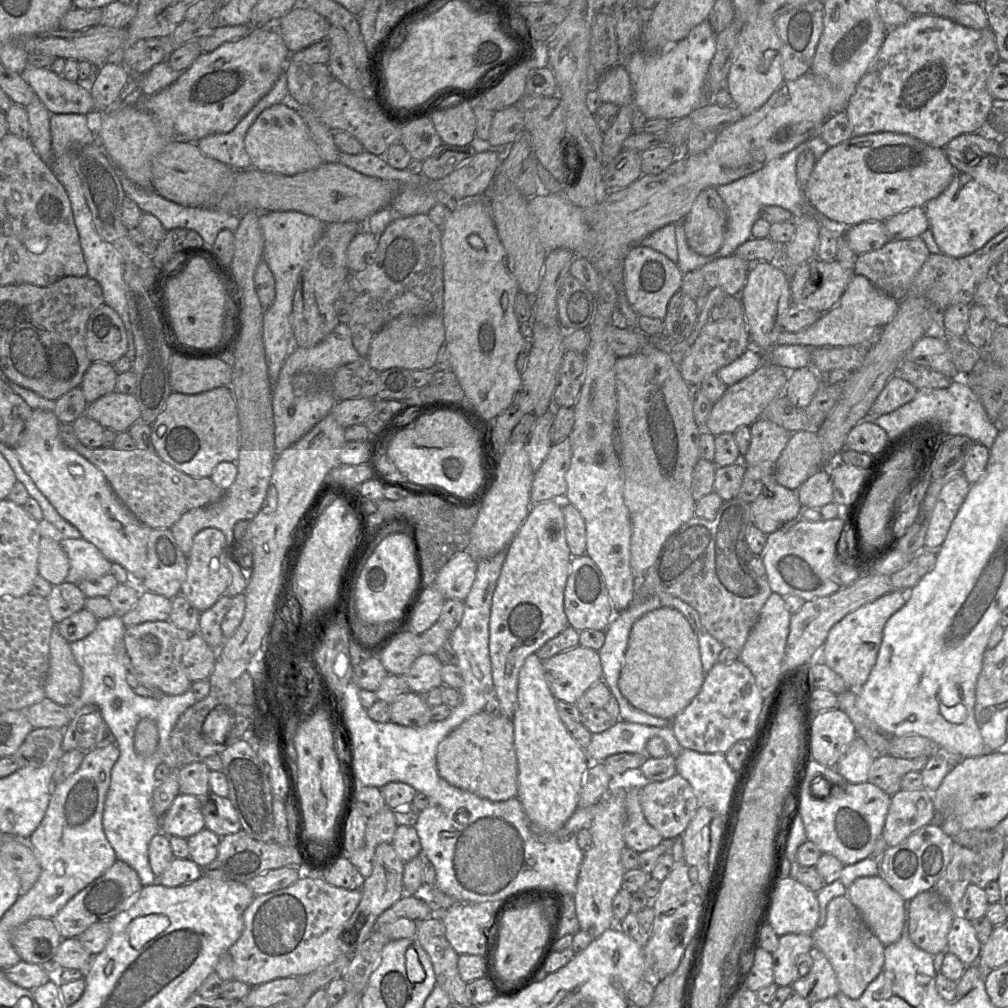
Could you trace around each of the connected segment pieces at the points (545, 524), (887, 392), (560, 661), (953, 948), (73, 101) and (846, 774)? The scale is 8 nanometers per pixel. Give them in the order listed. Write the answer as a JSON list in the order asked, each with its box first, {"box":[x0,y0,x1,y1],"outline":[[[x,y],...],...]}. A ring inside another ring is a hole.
[{"box":[489,500,572,719],"outline":[[[549,500],[532,505],[526,519],[506,549],[506,557],[492,597],[490,611],[489,654],[494,695],[500,702],[502,715],[508,718],[512,719],[517,709],[519,672],[525,659],[569,626],[563,602],[572,558],[566,540],[561,504],[555,500]]]},{"box":[870,376,917,417],"outline":[[[895,376],[891,377],[873,403],[870,415],[879,417],[896,410],[910,402],[917,391],[909,382]]]},{"box":[543,644,603,704],"outline":[[[580,644],[544,660],[543,668],[554,697],[571,704],[603,680],[598,651]]]},{"box":[947,914,982,966],"outline":[[[956,914],[948,934],[947,951],[956,955],[966,966],[970,966],[978,963],[982,945],[971,921]]]},{"box":[21,66,95,114],"outline":[[[28,66],[21,74],[50,114],[84,114],[95,110],[95,104],[90,90],[82,83],[70,82],[49,68]]]},{"box":[834,736,875,783],"outline":[[[856,736],[834,768],[849,783],[864,783],[868,781],[868,772],[874,759],[875,755],[865,741]]]}]

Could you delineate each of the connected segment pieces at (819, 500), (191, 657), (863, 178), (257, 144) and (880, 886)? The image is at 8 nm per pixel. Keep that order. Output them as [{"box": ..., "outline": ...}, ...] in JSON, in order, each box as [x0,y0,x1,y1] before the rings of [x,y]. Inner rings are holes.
[{"box":[797,469,833,507],"outline":[[[820,469],[798,488],[797,493],[803,507],[822,507],[833,502],[829,469]]]},{"box":[182,632,217,682],"outline":[[[195,632],[187,640],[182,655],[185,672],[192,682],[209,679],[217,660],[217,650]]]},{"box":[803,132,956,226],"outline":[[[878,132],[851,139],[829,147],[816,161],[803,193],[813,208],[828,219],[853,226],[867,221],[886,221],[914,207],[923,207],[949,186],[956,174],[944,149],[931,147],[922,141],[893,132]]]},{"box":[244,104,324,176],"outline":[[[286,104],[265,109],[249,128],[244,144],[252,167],[263,172],[292,176],[324,163],[305,121],[297,110]]]},{"box":[846,875,905,946],"outline":[[[879,875],[859,877],[847,888],[846,895],[884,946],[900,939],[904,925],[905,900],[883,878]]]}]

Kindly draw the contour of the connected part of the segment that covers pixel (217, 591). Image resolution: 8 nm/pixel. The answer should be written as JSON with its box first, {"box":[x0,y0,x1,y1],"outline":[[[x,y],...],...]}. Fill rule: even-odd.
{"box":[181,528,231,612],"outline":[[[205,528],[193,539],[192,549],[187,556],[187,572],[181,594],[200,612],[211,608],[226,593],[231,583],[231,572],[226,565],[226,550],[225,535],[217,528]]]}

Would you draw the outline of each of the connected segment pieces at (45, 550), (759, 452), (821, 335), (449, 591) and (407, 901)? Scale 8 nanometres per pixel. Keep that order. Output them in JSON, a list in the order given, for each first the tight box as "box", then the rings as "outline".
[{"box":[38,537,70,586],"outline":[[[41,537],[38,572],[53,586],[65,581],[70,569],[69,558],[59,542]]]},{"box":[741,418,791,467],"outline":[[[759,418],[750,426],[750,435],[748,451],[741,457],[745,467],[762,462],[776,463],[788,444],[791,433],[770,420]]]},{"box":[777,274,898,348],"outline":[[[855,274],[832,309],[821,314],[814,324],[799,332],[783,331],[778,337],[777,346],[802,345],[812,348],[858,346],[875,328],[885,327],[895,316],[898,307],[897,300],[877,288],[866,277]]]},{"box":[435,551,477,600],"outline":[[[468,551],[454,554],[440,569],[435,585],[445,599],[464,600],[472,588],[477,560]]]},{"box":[374,894,434,930],"outline":[[[404,894],[396,903],[381,913],[374,924],[374,930],[399,918],[422,920],[432,916],[434,905],[419,897]]]}]

